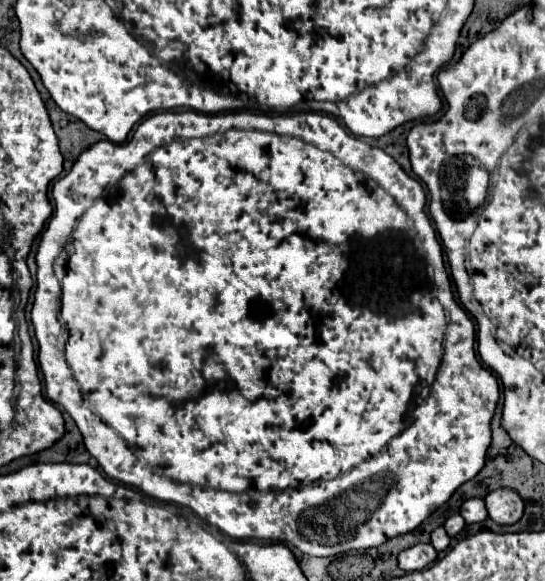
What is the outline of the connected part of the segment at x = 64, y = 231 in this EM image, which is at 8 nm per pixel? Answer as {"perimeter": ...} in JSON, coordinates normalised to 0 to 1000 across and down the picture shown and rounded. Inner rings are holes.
{"perimeter":[[[358,191],[284,194],[270,201],[248,222],[244,236],[233,246],[182,243],[167,250],[163,256],[156,256],[138,277],[138,284],[130,287],[130,294],[119,305],[101,312],[97,343],[101,343],[101,363],[83,398],[75,401],[72,429],[68,429],[68,460],[72,460],[68,501],[64,501],[61,535],[57,535],[64,580],[72,587],[68,618],[83,649],[86,683],[127,707],[145,742],[152,745],[160,776],[182,793],[182,800],[204,824],[215,824],[229,835],[244,835],[281,859],[347,873],[372,897],[402,907],[409,917],[417,917],[428,928],[479,928],[479,931],[523,935],[523,938],[545,941],[560,955],[618,959],[640,948],[670,948],[681,941],[695,941],[710,928],[754,917],[791,883],[798,883],[813,866],[820,866],[842,835],[868,824],[886,807],[890,783],[901,766],[901,721],[908,714],[908,701],[916,690],[916,659],[908,645],[875,621],[875,611],[868,601],[872,559],[861,539],[846,525],[839,525],[839,518],[831,515],[826,480],[813,456],[813,432],[802,415],[791,377],[785,367],[780,367],[780,349],[783,349],[780,325],[765,308],[750,305],[736,291],[736,284],[703,256],[681,253],[666,246],[662,239],[633,229],[633,219],[615,201],[589,198],[589,194],[483,198],[483,194],[457,194],[457,191],[398,194],[398,198],[376,198]],[[706,404],[714,404],[714,429],[706,422],[710,415],[703,415]],[[108,435],[119,439],[119,477],[112,491],[105,487],[105,477],[97,470],[97,449]],[[789,460],[806,470],[802,477],[815,473],[815,485],[800,485],[802,492],[820,492],[817,497],[809,494],[813,522],[806,518],[806,508],[798,501],[794,466],[787,466]],[[110,535],[112,549],[127,570],[127,583],[119,594],[108,587]],[[798,642],[802,642],[802,659],[794,659]],[[761,694],[769,704],[765,704],[765,721],[758,728],[754,701]],[[673,790],[681,792],[677,793],[677,824],[666,824],[662,811],[673,797],[662,797],[662,793]],[[571,873],[578,873],[574,910],[552,910],[556,907],[552,900],[563,904],[563,897],[549,897],[549,893]],[[567,914],[593,914],[593,921],[578,917],[574,924],[567,924]]]}

